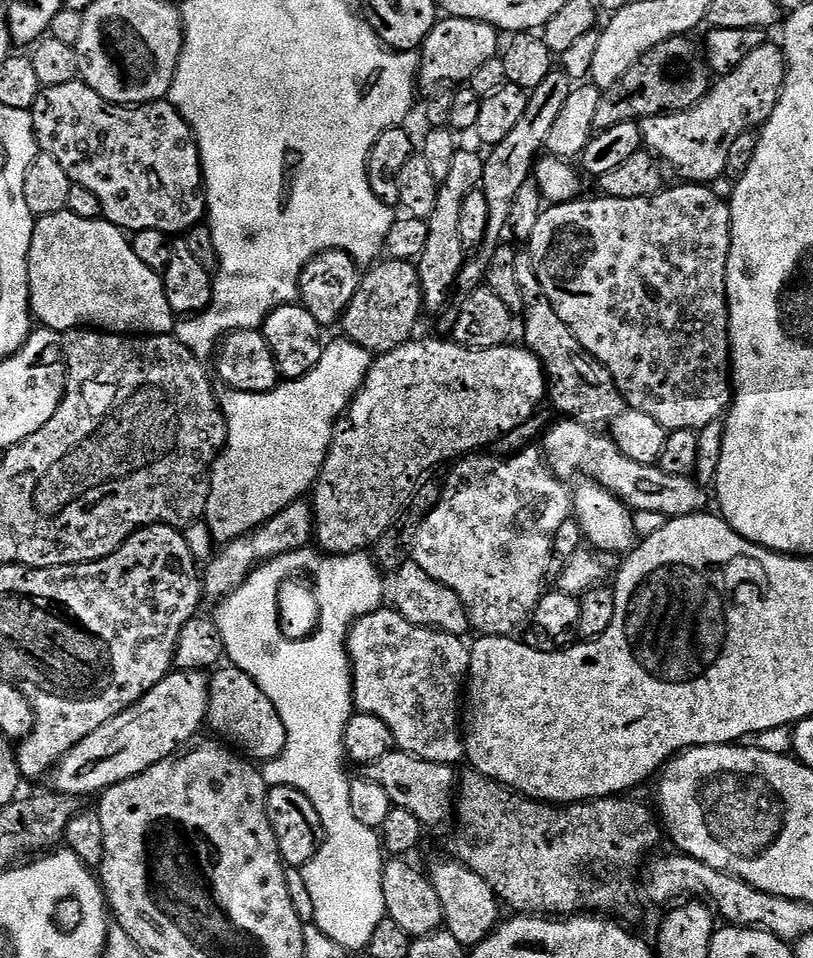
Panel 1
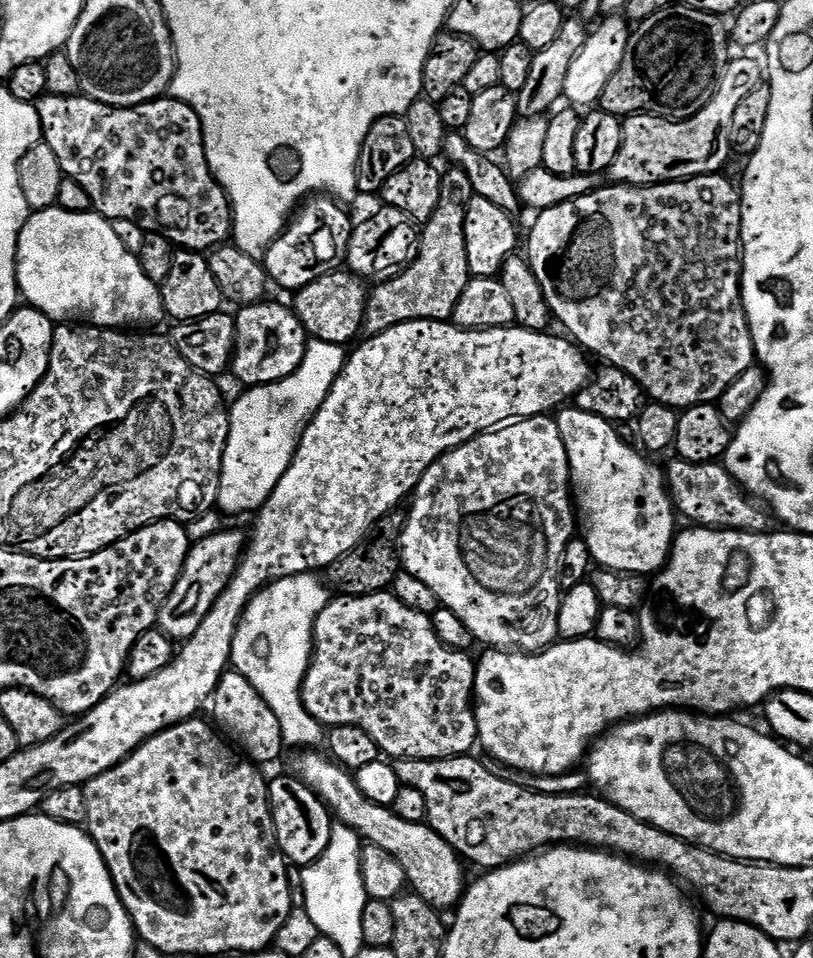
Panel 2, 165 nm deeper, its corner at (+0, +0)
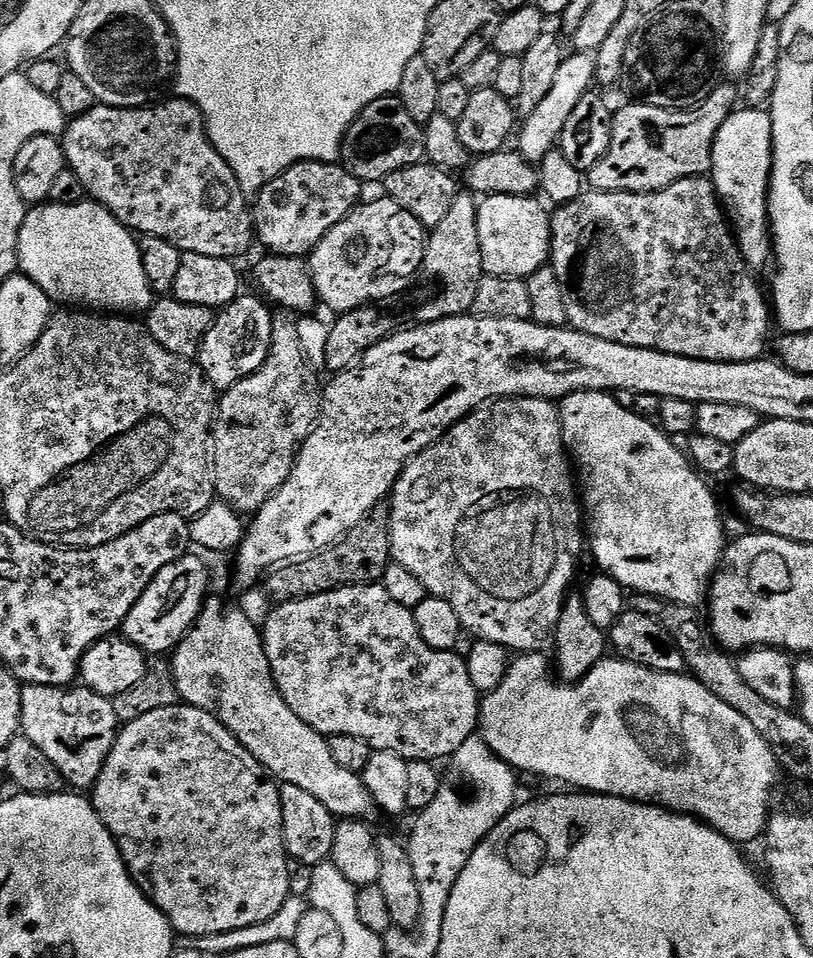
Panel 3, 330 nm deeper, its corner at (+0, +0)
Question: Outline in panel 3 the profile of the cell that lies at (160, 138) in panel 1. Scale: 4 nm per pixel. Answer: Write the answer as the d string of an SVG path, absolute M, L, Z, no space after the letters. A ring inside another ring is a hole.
M171 99L165 104L153 103L138 108L112 108L100 104L80 116L71 117L62 133L67 167L77 176L85 193L133 233L162 238L180 253L236 258L254 240L250 204L244 201L246 193L240 189L234 170L230 170L222 154L218 154L208 140L204 119L195 104L190 100Z

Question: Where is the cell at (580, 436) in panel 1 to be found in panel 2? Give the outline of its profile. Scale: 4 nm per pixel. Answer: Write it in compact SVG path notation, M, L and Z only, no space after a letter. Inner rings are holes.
M672 458L666 467L666 483L679 515L693 525L733 532L769 531L770 512L761 501L751 497L730 475L723 463L695 464Z

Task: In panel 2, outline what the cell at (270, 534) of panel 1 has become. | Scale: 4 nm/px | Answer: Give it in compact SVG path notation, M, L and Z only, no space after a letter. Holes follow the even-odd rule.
M216 532L205 540L191 545L184 563L182 574L174 586L174 590L166 598L160 611L159 631L171 636L173 641L185 642L191 639L203 619L210 613L220 595L227 590L231 579L244 557L246 536L240 532Z

